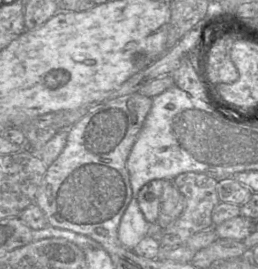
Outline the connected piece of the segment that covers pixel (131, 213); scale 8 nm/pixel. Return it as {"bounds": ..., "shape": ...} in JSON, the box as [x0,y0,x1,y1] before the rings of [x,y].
{"bounds":[118,197,150,250],"shape":[[[132,197],[125,213],[123,214],[118,235],[121,243],[130,250],[148,234],[150,223],[145,219],[137,197]]]}

